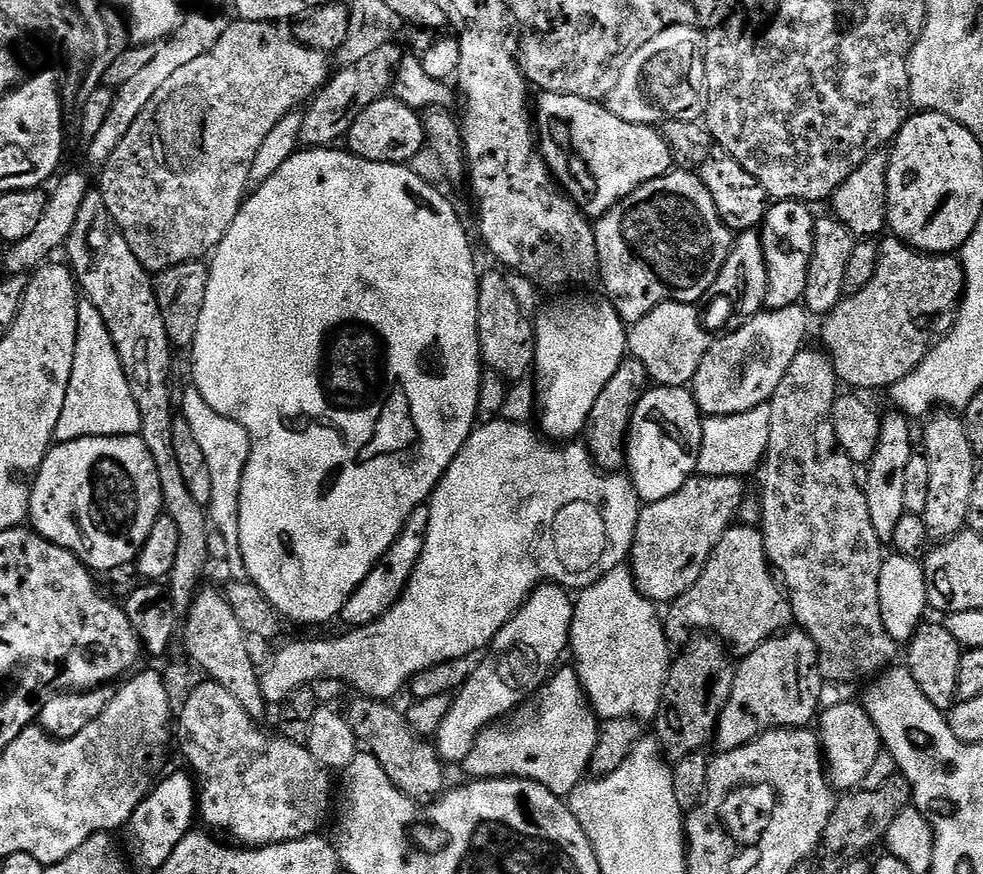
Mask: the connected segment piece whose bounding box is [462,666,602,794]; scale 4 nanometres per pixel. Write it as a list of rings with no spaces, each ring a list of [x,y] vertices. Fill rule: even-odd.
[[[572,666],[561,667],[559,671],[557,671],[555,675],[552,676],[548,683],[544,685],[542,691],[539,693],[538,699],[540,699],[540,705],[538,705],[537,708],[529,714],[529,716],[518,716],[520,714],[516,714],[513,715],[507,722],[492,723],[480,731],[476,741],[474,742],[474,748],[472,751],[470,751],[470,756],[466,758],[462,765],[463,771],[466,770],[469,772],[469,774],[467,774],[469,777],[496,778],[501,776],[504,778],[519,778],[524,782],[536,780],[538,783],[545,784],[551,791],[556,793],[575,793],[576,789],[580,787],[585,777],[589,775],[589,773],[587,774],[588,768],[591,769],[593,767],[593,756],[595,754],[596,747],[598,746],[602,720],[597,715],[597,712],[592,708],[592,705],[589,704],[588,695],[585,692],[583,686],[580,684],[579,674],[577,674],[575,667]]]

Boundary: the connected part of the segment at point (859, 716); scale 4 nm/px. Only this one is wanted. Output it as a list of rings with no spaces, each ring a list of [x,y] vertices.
[[[844,702],[829,709],[827,707],[818,720],[819,723],[827,724],[822,736],[832,786],[842,786],[842,790],[846,792],[857,792],[861,787],[867,789],[870,780],[880,774],[880,754],[883,755],[884,752],[881,736],[871,720],[869,711],[854,702]]]

